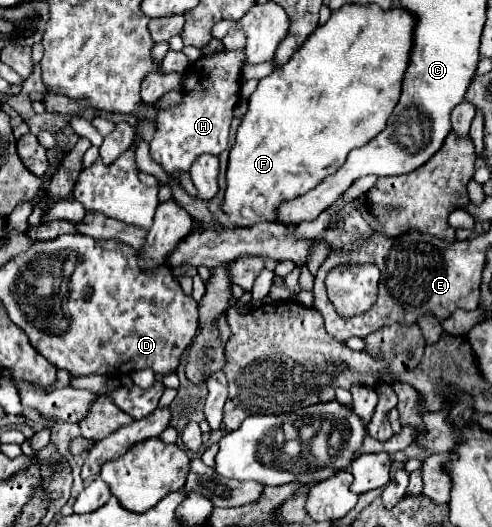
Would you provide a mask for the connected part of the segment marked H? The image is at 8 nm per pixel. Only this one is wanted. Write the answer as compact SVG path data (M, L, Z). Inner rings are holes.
M222 51L198 59L196 65L192 63L184 75L182 103L172 107L170 111L158 113L158 127L150 143L150 155L172 177L176 177L178 171L188 171L190 165L202 153L220 155L228 147L232 109L240 99L242 61L244 61L242 51ZM196 79L200 83L198 97L196 97Z

